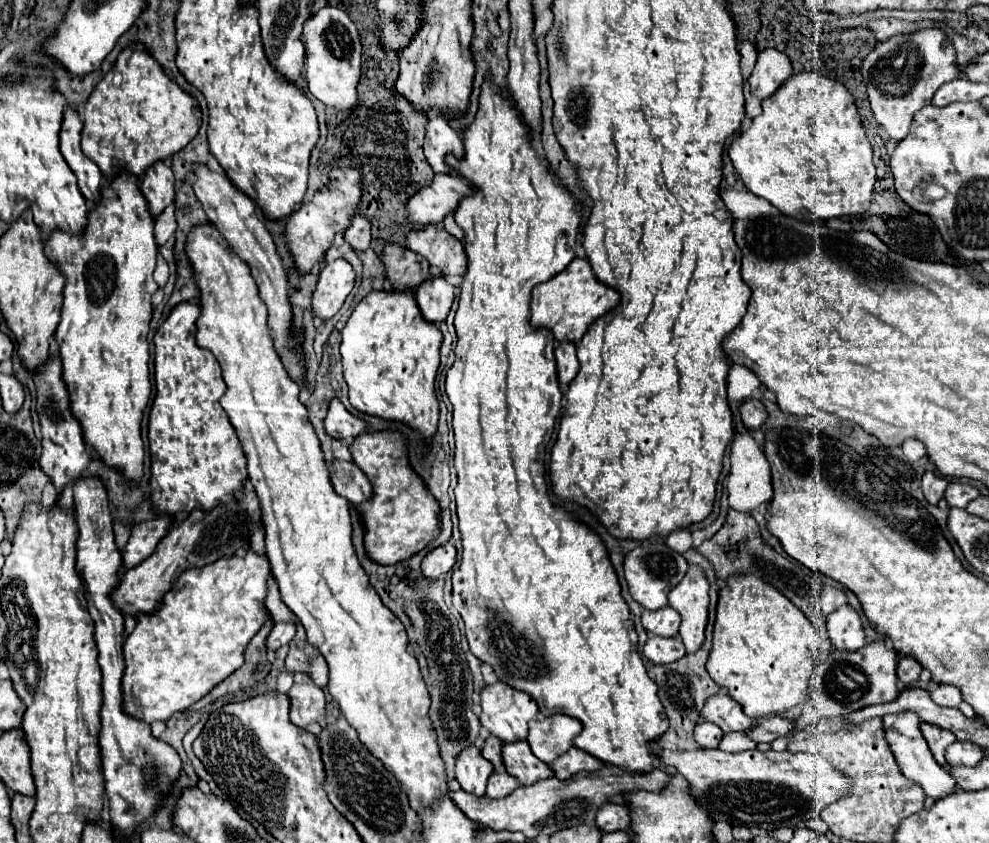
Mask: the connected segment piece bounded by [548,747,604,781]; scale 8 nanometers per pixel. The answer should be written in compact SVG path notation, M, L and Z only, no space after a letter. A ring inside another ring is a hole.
M572 747L564 755L560 755L554 763L550 763L548 767L554 771L554 777L558 777L560 781L564 781L564 779L570 779L572 775L582 773L582 771L594 773L602 765L604 765L602 761L598 761L592 755L588 755L586 751L580 751L578 747Z

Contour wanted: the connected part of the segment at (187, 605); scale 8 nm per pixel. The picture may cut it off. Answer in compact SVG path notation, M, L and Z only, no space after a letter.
M248 549L246 557L230 557L230 559L218 559L212 565L206 565L202 569L190 569L182 573L182 579L178 579L178 583L170 589L170 593L164 595L162 599L162 607L156 613L142 613L136 615L136 629L124 639L124 677L122 677L122 709L126 709L126 715L132 715L134 719L146 721L146 723L154 723L154 721L168 721L176 711L186 711L190 705L194 705L196 701L200 701L212 687L216 687L220 681L224 681L228 675L232 675L242 663L244 663L244 649L248 645L248 641L260 631L260 627L266 621L266 607L264 607L264 599L266 599L266 577L270 573L268 567L268 559L264 555L256 555L252 549Z

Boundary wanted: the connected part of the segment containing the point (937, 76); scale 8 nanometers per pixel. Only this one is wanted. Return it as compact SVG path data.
M920 29L910 35L894 35L892 39L878 43L862 63L862 77L872 113L896 141L902 141L908 135L914 113L930 105L934 93L944 83L956 79L958 73L956 51L940 29Z

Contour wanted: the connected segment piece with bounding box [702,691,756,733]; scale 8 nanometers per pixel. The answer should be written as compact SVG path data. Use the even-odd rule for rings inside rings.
M722 691L706 701L706 705L702 709L702 717L716 723L724 733L732 733L732 731L744 733L756 725L756 721L750 719L726 691Z

